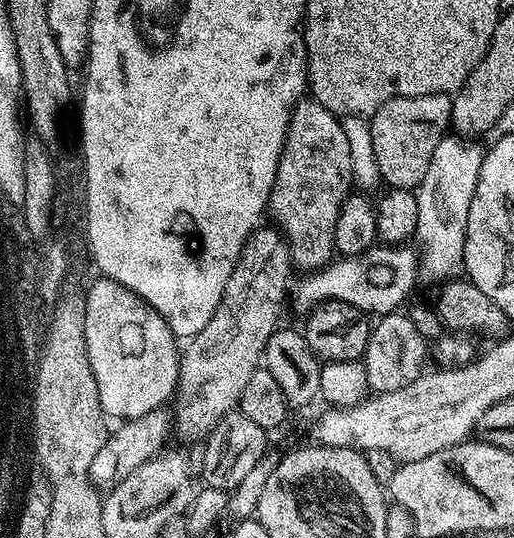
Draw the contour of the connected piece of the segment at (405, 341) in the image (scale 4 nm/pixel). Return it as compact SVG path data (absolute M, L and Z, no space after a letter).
M404 312L387 313L381 321L369 330L369 342L365 348L363 364L366 371L366 383L374 394L399 391L399 387L407 387L407 383L415 383L421 374L426 372L425 360L430 360L431 345L423 335L416 330L412 316Z

